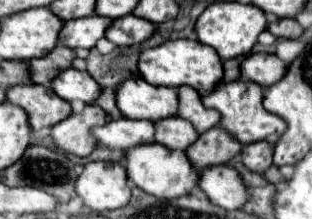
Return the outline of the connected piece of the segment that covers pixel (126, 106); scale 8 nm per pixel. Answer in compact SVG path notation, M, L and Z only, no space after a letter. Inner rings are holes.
M130 78L116 88L116 106L126 118L152 120L176 114L174 88L146 84L142 78Z

